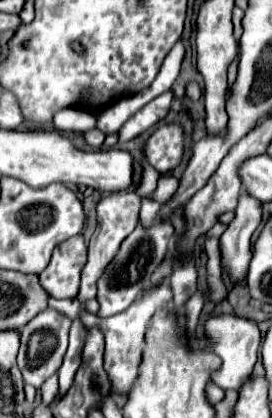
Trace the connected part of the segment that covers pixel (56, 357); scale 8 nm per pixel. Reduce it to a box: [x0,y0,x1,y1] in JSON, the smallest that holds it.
[17,309,71,389]

